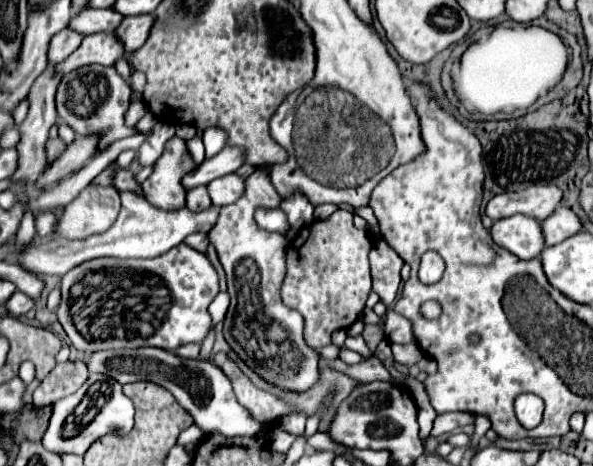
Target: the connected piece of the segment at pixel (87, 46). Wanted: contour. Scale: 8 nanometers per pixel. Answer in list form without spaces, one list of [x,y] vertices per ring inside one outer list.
[[[113,33],[89,35],[83,43],[71,53],[65,61],[55,65],[55,75],[67,75],[85,65],[113,65],[119,57],[123,57],[123,45],[115,41]]]

